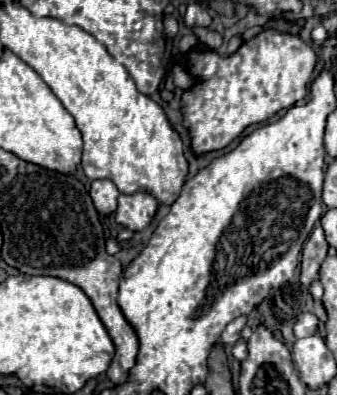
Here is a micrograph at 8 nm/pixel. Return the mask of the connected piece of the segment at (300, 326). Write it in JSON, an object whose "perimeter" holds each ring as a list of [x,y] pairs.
{"perimeter":[[[301,313],[295,323],[295,337],[309,337],[317,331],[317,315],[315,313]]]}

